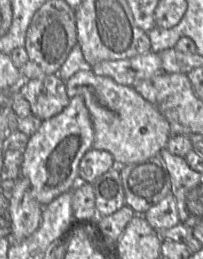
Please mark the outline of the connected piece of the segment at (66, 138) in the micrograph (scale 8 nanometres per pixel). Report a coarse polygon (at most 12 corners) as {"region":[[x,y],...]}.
{"region":[[76,95],[42,122],[20,175],[46,206],[79,182],[94,129]]}

